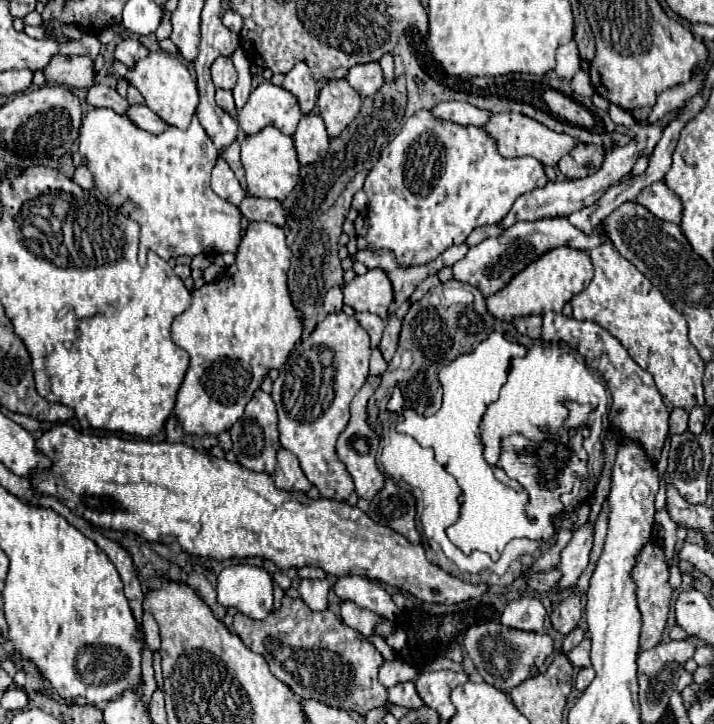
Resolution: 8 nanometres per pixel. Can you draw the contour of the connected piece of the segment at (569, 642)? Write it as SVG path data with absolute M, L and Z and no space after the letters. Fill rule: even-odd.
M577 626L573 632L569 632L563 640L563 652L569 652L573 646L577 646L581 640L585 638L585 630L581 626Z

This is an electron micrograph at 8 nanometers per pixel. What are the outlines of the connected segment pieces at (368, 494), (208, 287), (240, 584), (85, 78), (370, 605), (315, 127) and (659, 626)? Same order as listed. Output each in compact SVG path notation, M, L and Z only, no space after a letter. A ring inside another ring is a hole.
M369 376L369 380L365 382L365 386L355 394L355 398L351 402L351 418L349 418L349 424L341 432L339 440L337 440L337 456L347 466L347 472L353 478L357 496L365 498L367 502L371 502L375 498L375 494L383 488L383 482L385 482L385 476L377 470L377 464L375 464L375 454L377 454L377 448L379 448L379 436L369 428L369 424L367 424L367 412L365 412L367 400L369 400L369 396L373 394L373 390L377 386L379 386L379 378Z
M251 222L241 246L237 250L237 260L227 268L225 278L205 284L193 292L193 304L181 316L175 318L171 336L173 342L189 352L191 364L185 380L177 394L175 416L179 418L187 434L219 434L229 430L241 416L245 404L251 400L253 392L261 386L263 378L271 368L279 368L295 342L301 338L301 314L291 306L287 292L287 270L291 252L285 244L283 228L269 222Z
M229 566L219 574L217 602L253 620L265 620L273 610L273 578L265 568Z
M53 58L51 64L43 70L47 82L67 84L71 88L93 88L97 82L95 64L91 58Z
M361 576L337 578L337 582L333 584L333 592L341 600L351 600L351 602L359 604L361 608L373 610L391 622L399 614L399 608L393 604L389 592L367 578L361 578Z
M317 114L303 116L297 126L297 132L293 134L293 142L301 166L317 162L321 154L325 154L329 148L329 136L323 120Z
M647 544L641 550L639 562L633 568L633 578L637 582L637 604L643 616L643 626L641 626L641 650L649 650L653 646L659 644L661 640L661 632L665 628L667 622L667 612L669 612L669 602L671 602L671 594L673 588L669 586L667 578L669 578L669 570L665 564L665 556L663 556L663 548L659 544Z

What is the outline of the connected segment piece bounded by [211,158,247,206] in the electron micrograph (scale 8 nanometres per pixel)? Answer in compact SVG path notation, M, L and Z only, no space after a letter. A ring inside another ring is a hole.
M219 158L217 164L215 164L215 168L213 168L211 188L213 188L213 192L215 192L217 196L221 196L223 200L227 200L227 202L231 202L231 204L235 204L235 206L239 206L241 200L247 196L247 194L243 192L243 188L239 186L233 170L229 168L229 164L227 164L223 158Z

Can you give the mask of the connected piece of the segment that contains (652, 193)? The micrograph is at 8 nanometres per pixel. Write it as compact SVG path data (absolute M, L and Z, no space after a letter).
M655 182L647 188L643 188L641 194L637 196L637 202L641 206L645 206L651 214L655 214L659 220L681 224L683 204L681 204L679 196L675 196L675 192L671 192L671 188L667 188L667 184Z

